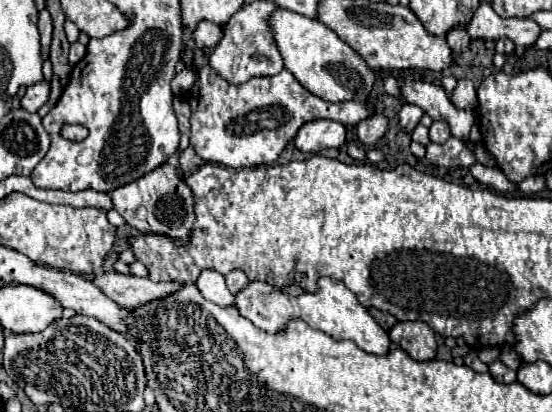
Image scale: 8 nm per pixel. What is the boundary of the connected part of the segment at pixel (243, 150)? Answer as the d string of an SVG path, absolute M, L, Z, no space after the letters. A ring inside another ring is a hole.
M203 65L187 101L191 105L191 145L197 155L235 169L273 163L307 121L333 119L343 125L357 125L373 113L373 105L365 101L329 103L309 93L287 69L273 77L253 77L243 85L227 85L211 73L209 65Z

